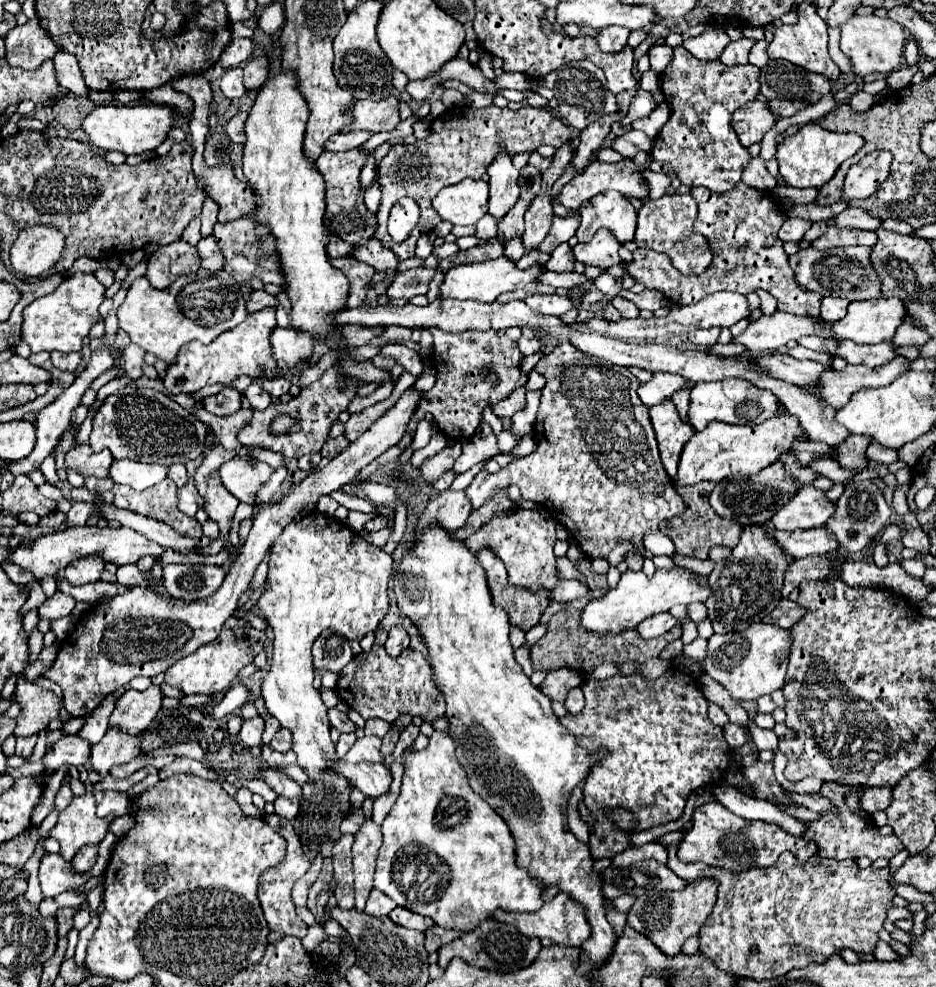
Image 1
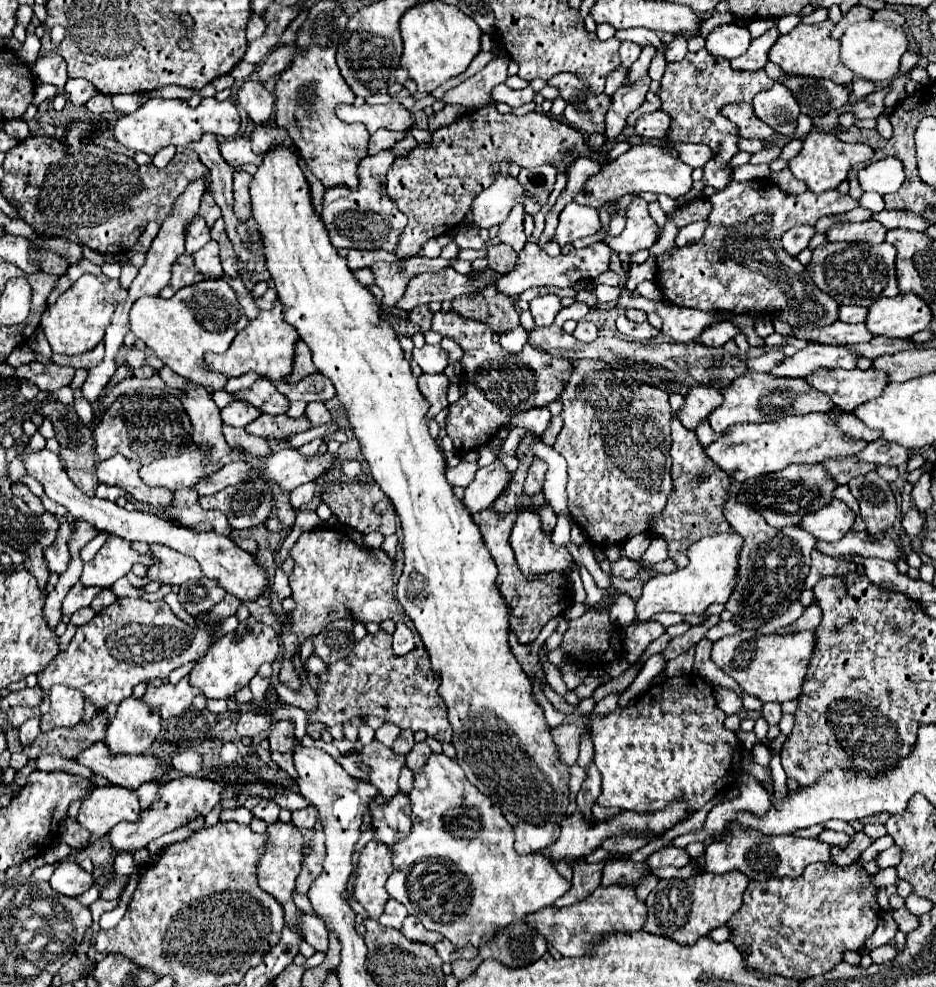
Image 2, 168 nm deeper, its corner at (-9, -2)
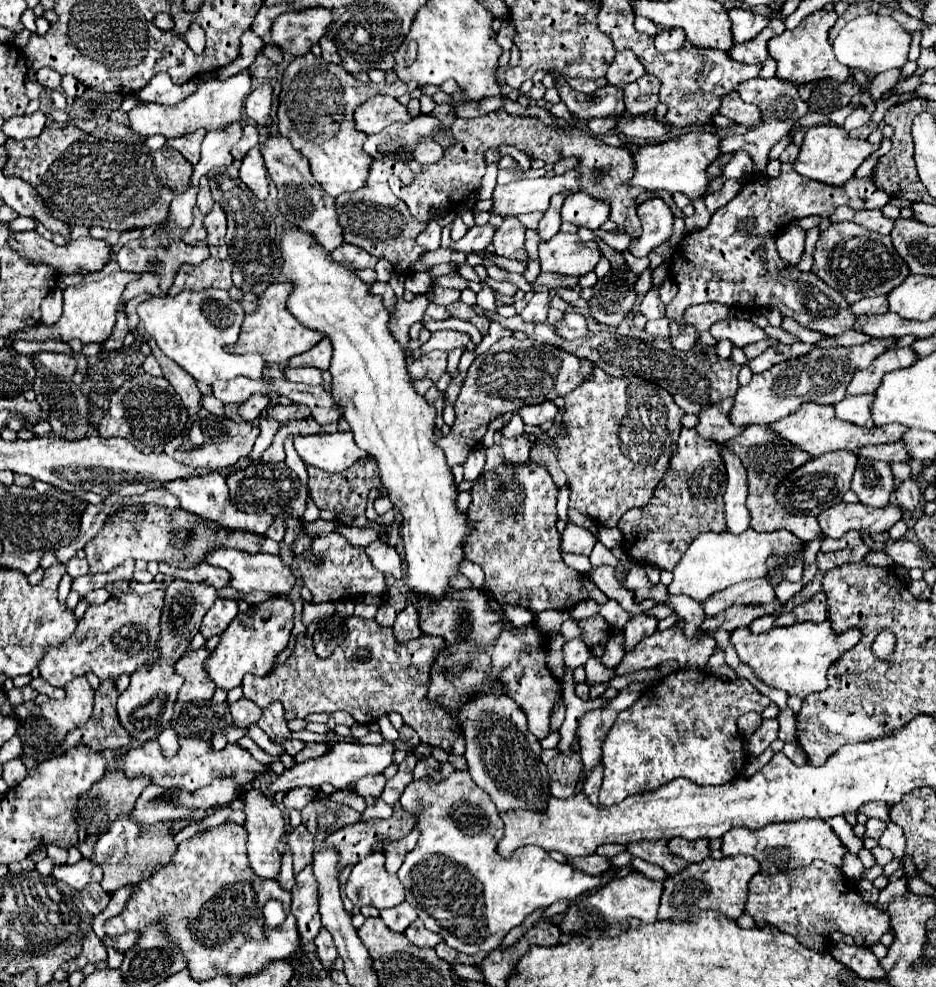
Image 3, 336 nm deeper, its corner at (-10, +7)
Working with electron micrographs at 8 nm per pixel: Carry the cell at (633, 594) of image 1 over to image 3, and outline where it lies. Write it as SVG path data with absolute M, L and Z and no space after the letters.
M753 528L745 530L743 534L733 534L729 530L725 532L703 532L699 534L685 556L679 560L677 568L673 570L673 582L667 586L669 594L685 594L691 596L697 602L705 602L713 594L735 586L739 582L763 578L767 574L765 560L767 556L775 554L779 558L779 564L785 562L787 554L793 552L799 546L799 538L787 530L775 530L775 532L755 532Z

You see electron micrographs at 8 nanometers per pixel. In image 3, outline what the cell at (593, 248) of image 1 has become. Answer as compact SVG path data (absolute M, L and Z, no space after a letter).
M559 232L547 242L539 242L541 272L579 278L593 272L601 256L601 248L595 242L581 242L577 234Z

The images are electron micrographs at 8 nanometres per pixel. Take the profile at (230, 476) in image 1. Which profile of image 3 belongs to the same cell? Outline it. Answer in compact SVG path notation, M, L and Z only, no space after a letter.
M351 432L297 436L295 450L305 464L311 464L327 472L345 470L351 464L355 464L359 458L367 456L355 444Z

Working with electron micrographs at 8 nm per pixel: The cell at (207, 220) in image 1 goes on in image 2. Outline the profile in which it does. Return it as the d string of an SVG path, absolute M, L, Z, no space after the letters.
M204 193L202 196L200 203L200 215L204 217L204 221L206 221L208 225L212 225L212 221L220 219L218 205L214 205L214 201L212 201L212 195L208 195L208 193Z

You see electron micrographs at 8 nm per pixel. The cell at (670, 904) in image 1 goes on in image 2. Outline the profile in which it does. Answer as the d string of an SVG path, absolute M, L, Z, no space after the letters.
M730 871L722 875L704 873L690 879L660 879L656 889L648 895L648 919L644 931L670 937L682 945L694 945L700 937L712 929L722 927L742 905L742 893L746 891L748 877L742 871Z

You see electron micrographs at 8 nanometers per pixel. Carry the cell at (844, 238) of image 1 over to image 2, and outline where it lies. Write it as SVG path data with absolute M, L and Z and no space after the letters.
M878 221L864 223L836 223L826 231L828 241L866 241L866 243L882 243L886 237L886 227Z

